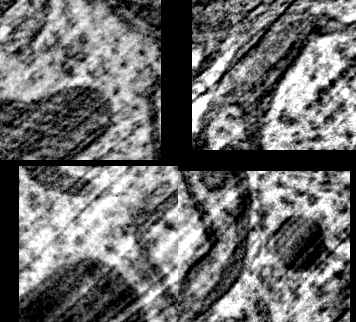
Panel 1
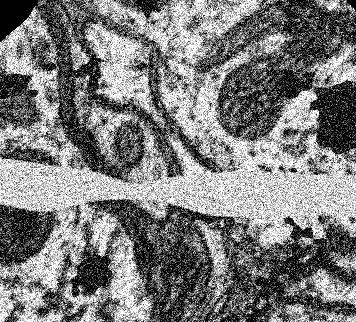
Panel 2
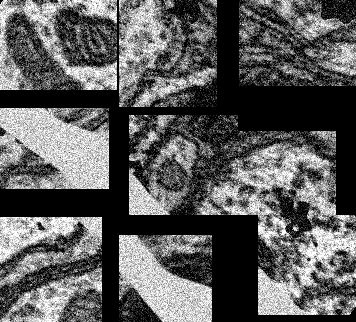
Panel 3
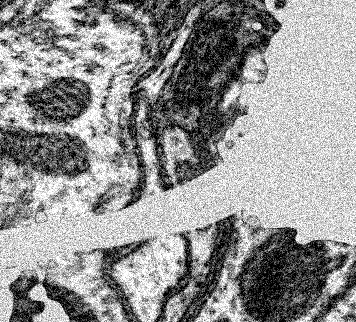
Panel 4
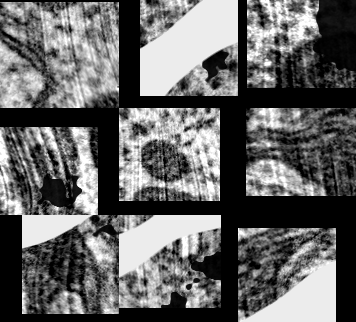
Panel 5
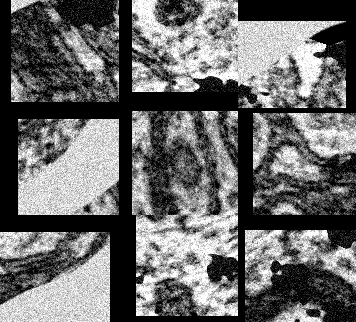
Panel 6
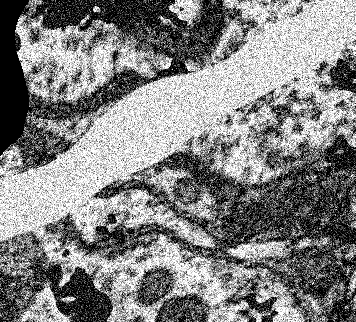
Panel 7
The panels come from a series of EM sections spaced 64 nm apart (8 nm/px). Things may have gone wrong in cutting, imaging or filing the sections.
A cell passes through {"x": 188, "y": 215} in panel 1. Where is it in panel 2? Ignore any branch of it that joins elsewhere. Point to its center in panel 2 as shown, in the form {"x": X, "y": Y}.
{"x": 122, "y": 58}

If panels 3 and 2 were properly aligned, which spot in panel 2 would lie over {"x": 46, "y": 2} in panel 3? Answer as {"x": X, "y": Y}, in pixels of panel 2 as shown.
{"x": 312, "y": 41}

